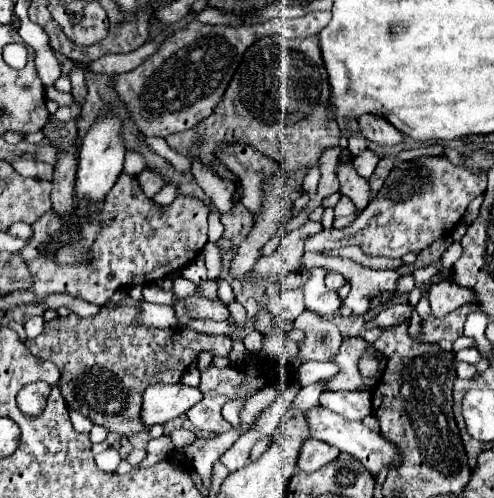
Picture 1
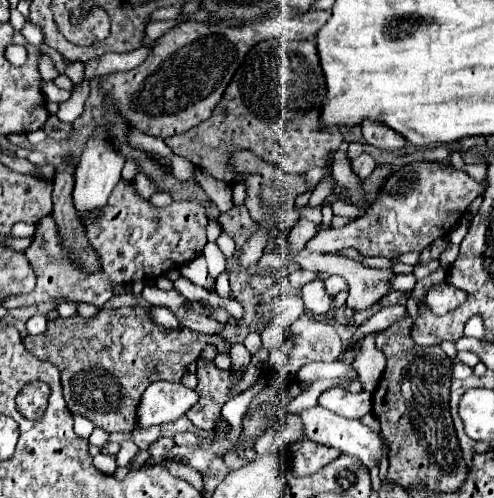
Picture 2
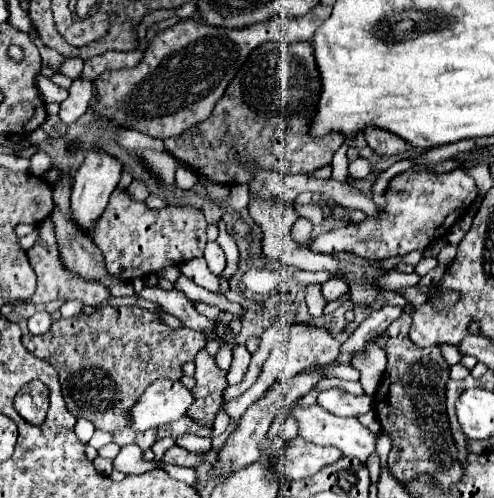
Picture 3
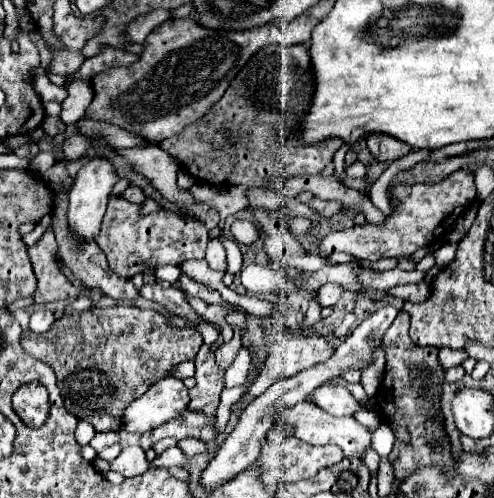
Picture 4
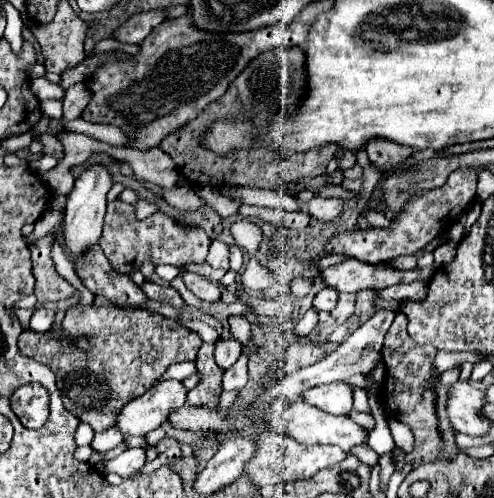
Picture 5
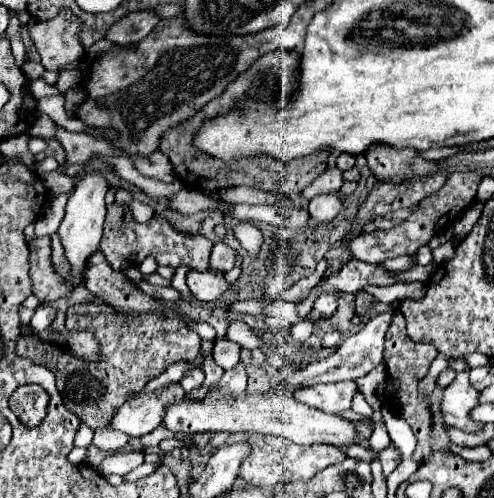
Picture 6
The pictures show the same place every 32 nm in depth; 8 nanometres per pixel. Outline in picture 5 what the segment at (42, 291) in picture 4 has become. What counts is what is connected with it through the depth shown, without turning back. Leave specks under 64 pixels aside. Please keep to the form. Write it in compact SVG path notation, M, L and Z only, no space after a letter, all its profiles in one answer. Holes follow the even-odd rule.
M48 234L48 236L40 238L40 240L36 240L34 244L30 244L32 268L34 268L34 280L36 280L34 294L36 294L40 304L64 300L64 298L70 298L74 294L74 286L68 284L56 272L56 268L52 264L52 258L50 258L52 240L54 240L54 236Z

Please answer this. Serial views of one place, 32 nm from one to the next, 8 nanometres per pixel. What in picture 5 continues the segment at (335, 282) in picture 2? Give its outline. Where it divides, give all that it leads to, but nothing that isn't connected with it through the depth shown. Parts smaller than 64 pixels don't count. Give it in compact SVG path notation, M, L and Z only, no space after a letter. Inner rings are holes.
M324 288L316 296L316 310L318 312L332 312L338 302L338 290L336 288Z

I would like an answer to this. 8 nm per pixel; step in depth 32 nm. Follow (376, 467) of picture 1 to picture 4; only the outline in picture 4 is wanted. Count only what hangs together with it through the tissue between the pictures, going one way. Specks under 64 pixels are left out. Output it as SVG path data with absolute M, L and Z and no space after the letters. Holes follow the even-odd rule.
M298 402L296 406L292 408L282 408L282 406L276 406L276 412L274 412L274 426L282 428L284 424L290 424L292 430L294 430L294 436L306 444L320 444L320 446L326 446L326 444L338 444L346 456L358 456L370 446L370 432L358 424L352 416L342 416L342 418L336 418L328 412L324 412L322 408L314 406L314 404L308 404L308 402Z

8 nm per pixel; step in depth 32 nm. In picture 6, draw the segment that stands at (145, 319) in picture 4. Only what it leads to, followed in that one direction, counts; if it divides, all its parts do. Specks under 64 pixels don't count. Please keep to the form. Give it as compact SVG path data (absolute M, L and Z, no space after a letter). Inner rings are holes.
M98 302L76 304L68 308L66 324L70 330L90 330L96 336L104 352L100 362L84 362L76 356L68 356L64 350L52 344L44 344L38 338L28 336L20 336L16 354L50 368L56 376L58 392L64 400L68 400L64 402L64 406L92 430L106 428L106 424L112 420L114 410L120 408L120 404L124 404L130 394L140 392L146 382L160 376L170 364L196 358L200 350L198 334L180 320L170 320L156 314L124 316L118 314L112 306Z

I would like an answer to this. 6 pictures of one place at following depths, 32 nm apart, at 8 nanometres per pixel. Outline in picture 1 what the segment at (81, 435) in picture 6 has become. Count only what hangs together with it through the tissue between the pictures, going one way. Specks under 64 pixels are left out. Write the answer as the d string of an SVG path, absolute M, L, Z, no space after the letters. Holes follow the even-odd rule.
M70 410L70 418L72 418L72 424L78 432L90 432L92 430L92 422L88 418L84 418L80 412Z

